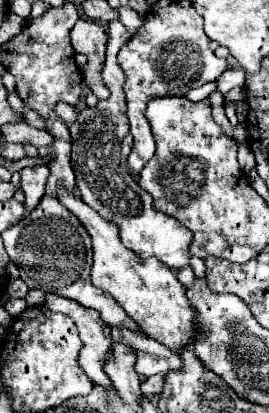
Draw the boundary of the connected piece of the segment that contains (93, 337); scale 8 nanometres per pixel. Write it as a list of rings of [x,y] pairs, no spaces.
[[[45,295],[45,307],[51,311],[65,313],[77,325],[79,337],[83,339],[83,351],[79,351],[79,365],[93,383],[111,387],[107,373],[103,371],[103,361],[111,353],[111,327],[99,319],[95,309],[87,309],[61,295]]]

